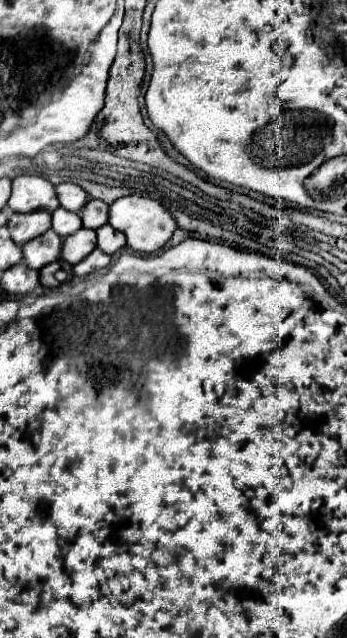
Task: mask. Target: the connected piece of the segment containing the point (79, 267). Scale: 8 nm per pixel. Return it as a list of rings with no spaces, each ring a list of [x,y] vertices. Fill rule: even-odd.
[[[95,248],[87,258],[83,258],[79,264],[73,266],[73,272],[77,276],[87,276],[89,272],[95,272],[95,270],[101,270],[101,268],[107,268],[111,262],[111,256],[101,252],[99,248]]]

